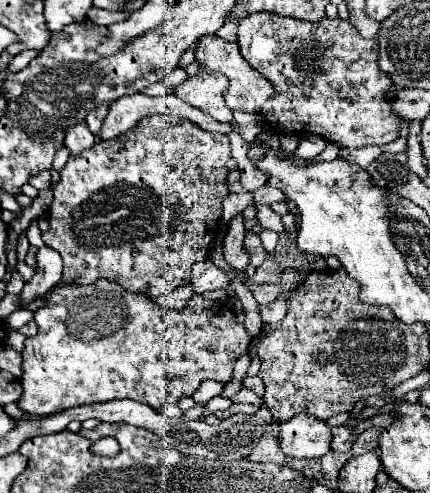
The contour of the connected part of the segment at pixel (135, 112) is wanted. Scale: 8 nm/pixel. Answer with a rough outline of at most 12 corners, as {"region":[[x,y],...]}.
{"region":[[135,93],[109,105],[101,139],[119,137],[147,115],[177,113],[205,131],[233,127],[187,107],[177,95]]}

